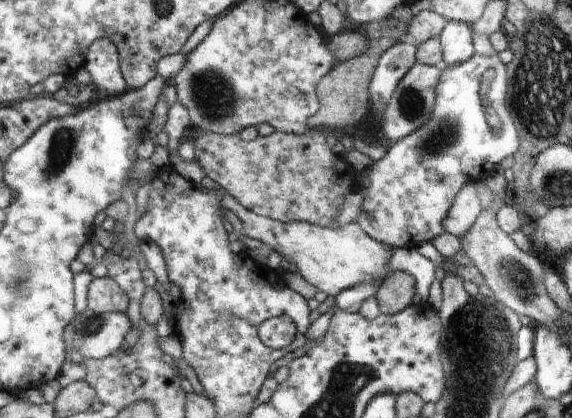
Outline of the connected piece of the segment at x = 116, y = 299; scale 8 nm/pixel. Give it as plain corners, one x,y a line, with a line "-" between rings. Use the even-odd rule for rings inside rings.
110,276
94,278
88,284
87,292
90,311
98,313
126,313
128,297
120,286

